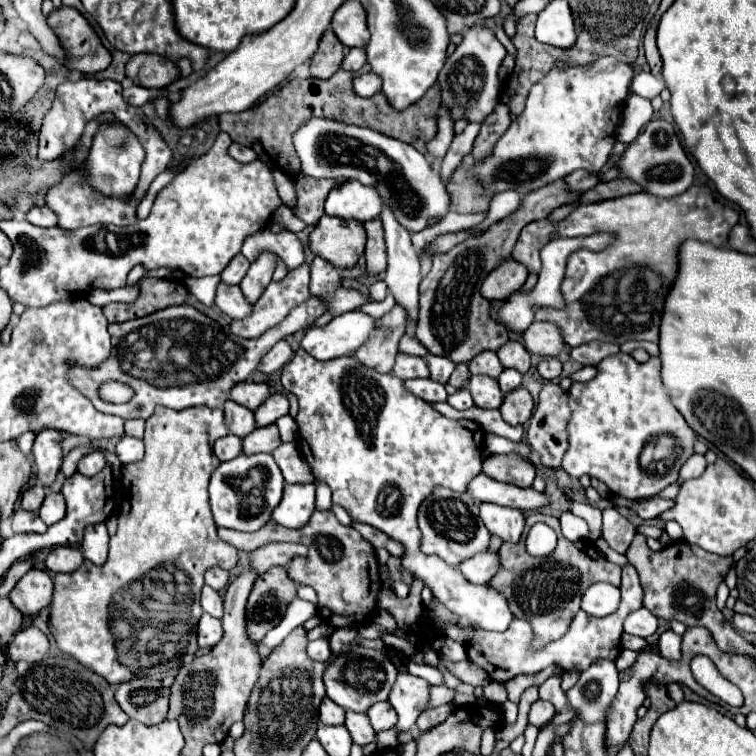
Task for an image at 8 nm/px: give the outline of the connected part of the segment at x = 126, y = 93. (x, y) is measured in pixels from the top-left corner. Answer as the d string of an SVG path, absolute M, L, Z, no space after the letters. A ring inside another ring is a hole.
M133 85L133 87L129 87L129 89L123 89L123 97L125 97L127 103L131 103L131 105L135 105L135 107L141 107L141 105L145 105L153 95L151 95L149 89L139 87L139 85Z

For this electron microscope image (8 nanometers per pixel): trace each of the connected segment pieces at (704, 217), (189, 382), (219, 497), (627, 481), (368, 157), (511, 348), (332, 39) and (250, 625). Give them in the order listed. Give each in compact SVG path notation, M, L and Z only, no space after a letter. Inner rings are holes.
M691 185L675 199L633 193L627 197L577 207L563 223L547 223L541 219L525 225L513 249L513 259L523 263L529 271L539 273L539 251L549 241L553 231L559 231L563 237L589 235L591 231L615 231L617 241L605 251L593 253L579 249L569 257L567 275L563 281L563 297L567 299L567 307L563 311L539 309L535 319L559 323L569 347L579 347L591 341L623 345L631 339L659 343L663 305L679 273L681 243L687 239L703 239L709 243L727 245L727 225L731 233L737 221L739 213L733 207L719 205L711 195L703 195L703 187L697 185Z
M309 297L307 303L295 307L295 311L291 311L291 315L275 331L267 331L267 335L261 335L259 339L241 339L197 311L193 305L173 305L141 319L109 325L113 345L111 357L95 369L73 367L71 383L75 383L75 387L79 387L79 391L83 391L83 395L87 395L99 411L119 415L123 419L149 419L155 405L177 411L197 405L223 407L233 385L245 381L277 341L309 327L323 313L325 303ZM107 379L129 385L135 391L133 399L123 405L103 401L99 397L99 389Z
M267 453L257 455L239 455L231 461L221 463L209 483L211 511L215 523L221 527L231 527L237 531L257 531L263 523L271 519L273 509L279 505L283 495L283 475L275 459Z
M617 353L617 355L613 355L613 357L603 359L603 361L597 365L597 375L595 375L591 381L573 383L573 385L571 385L571 389L569 389L569 405L571 405L571 409L573 409L573 415L571 415L569 425L567 425L567 429L569 429L569 449L567 449L565 457L563 457L563 465L561 465L561 467L563 467L571 477L591 475L591 477L603 481L603 483L609 487L609 491L611 491L613 495L621 495L621 497L625 497L625 499L639 499L639 497L657 495L661 489L665 489L667 485L671 485L671 483L677 481L677 473L679 473L681 465L687 461L689 455L693 455L693 441L697 439L697 435L695 435L695 431L685 423L683 415L675 409L675 405L671 403L669 395L665 393L665 387L663 387L663 383L661 383L661 361L659 361L659 357L651 357L647 363L637 363L637 361L635 361L631 355L627 355L627 353ZM663 439L671 439L671 443L675 443L675 447L671 447L671 451L659 451L659 447L655 447L655 443L663 443ZM645 447L655 447L655 449L653 449L653 455L651 455L651 459L649 459L647 463L645 463L645 459L641 459Z
M311 119L293 135L293 143L305 175L315 179L331 177L339 183L355 179L375 187L383 203L393 209L395 219L409 233L423 231L427 221L441 221L451 209L451 195L431 161L403 141L379 135L365 127L331 119Z
M507 341L505 345L501 345L497 357L503 367L513 367L519 373L527 373L527 369L531 367L529 351L519 341Z
M327 29L319 41L319 49L309 61L309 73L319 79L329 79L341 65L343 55L345 55L343 43L331 29Z
M271 567L261 573L253 585L247 603L247 633L261 641L285 615L289 603L297 597L297 585L285 567Z

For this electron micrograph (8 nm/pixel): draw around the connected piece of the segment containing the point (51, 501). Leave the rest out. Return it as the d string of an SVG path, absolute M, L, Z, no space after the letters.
M49 493L41 505L41 511L39 511L39 517L47 523L47 525L53 525L57 523L59 519L63 519L65 515L65 499L61 493Z

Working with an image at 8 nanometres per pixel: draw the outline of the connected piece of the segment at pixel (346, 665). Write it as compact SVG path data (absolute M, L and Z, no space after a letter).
M357 639L357 643L353 647L347 647L347 651L333 657L323 673L327 697L331 701L335 701L339 707L357 711L357 713L365 713L377 701L387 701L389 691L399 673L385 651L379 651L373 645L363 643L363 641L365 639Z

